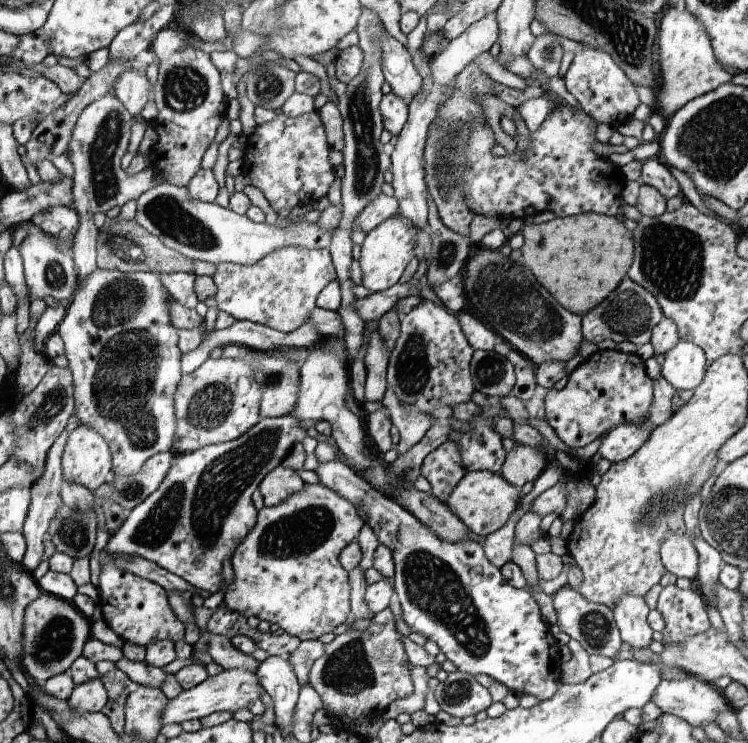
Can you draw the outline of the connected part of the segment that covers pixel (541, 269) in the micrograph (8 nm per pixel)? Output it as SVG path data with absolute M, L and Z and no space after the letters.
M580 213L566 217L555 217L541 224L524 225L521 230L524 243L521 247L521 263L530 268L544 288L552 292L552 296L560 304L574 314L584 316L612 294L620 282L627 276L628 269L634 262L634 236L626 228L622 218L600 213Z

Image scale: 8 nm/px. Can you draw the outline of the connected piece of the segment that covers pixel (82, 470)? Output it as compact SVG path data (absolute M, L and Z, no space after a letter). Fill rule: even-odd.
M79 425L68 433L61 458L62 476L94 492L111 477L109 443L101 433L88 426Z

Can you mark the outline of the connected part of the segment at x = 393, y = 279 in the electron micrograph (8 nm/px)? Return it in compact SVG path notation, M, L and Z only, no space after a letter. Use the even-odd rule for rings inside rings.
M399 211L370 230L361 244L359 262L360 268L362 268L362 280L359 284L368 288L372 293L378 293L384 292L398 283L406 266L415 257L415 248L418 246L417 240L420 235L418 224L410 218L406 218Z

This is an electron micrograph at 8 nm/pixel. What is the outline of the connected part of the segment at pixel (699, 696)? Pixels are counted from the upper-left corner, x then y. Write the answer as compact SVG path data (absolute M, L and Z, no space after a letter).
M696 678L661 680L651 701L663 713L674 714L692 727L716 724L720 712L732 710L721 690Z

